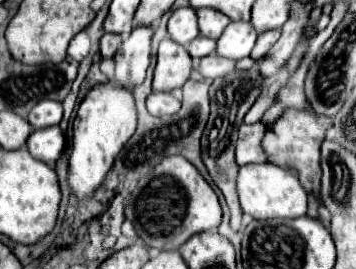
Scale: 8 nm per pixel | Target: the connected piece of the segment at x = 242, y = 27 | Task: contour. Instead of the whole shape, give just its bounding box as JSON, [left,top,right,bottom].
[217,21,257,61]

